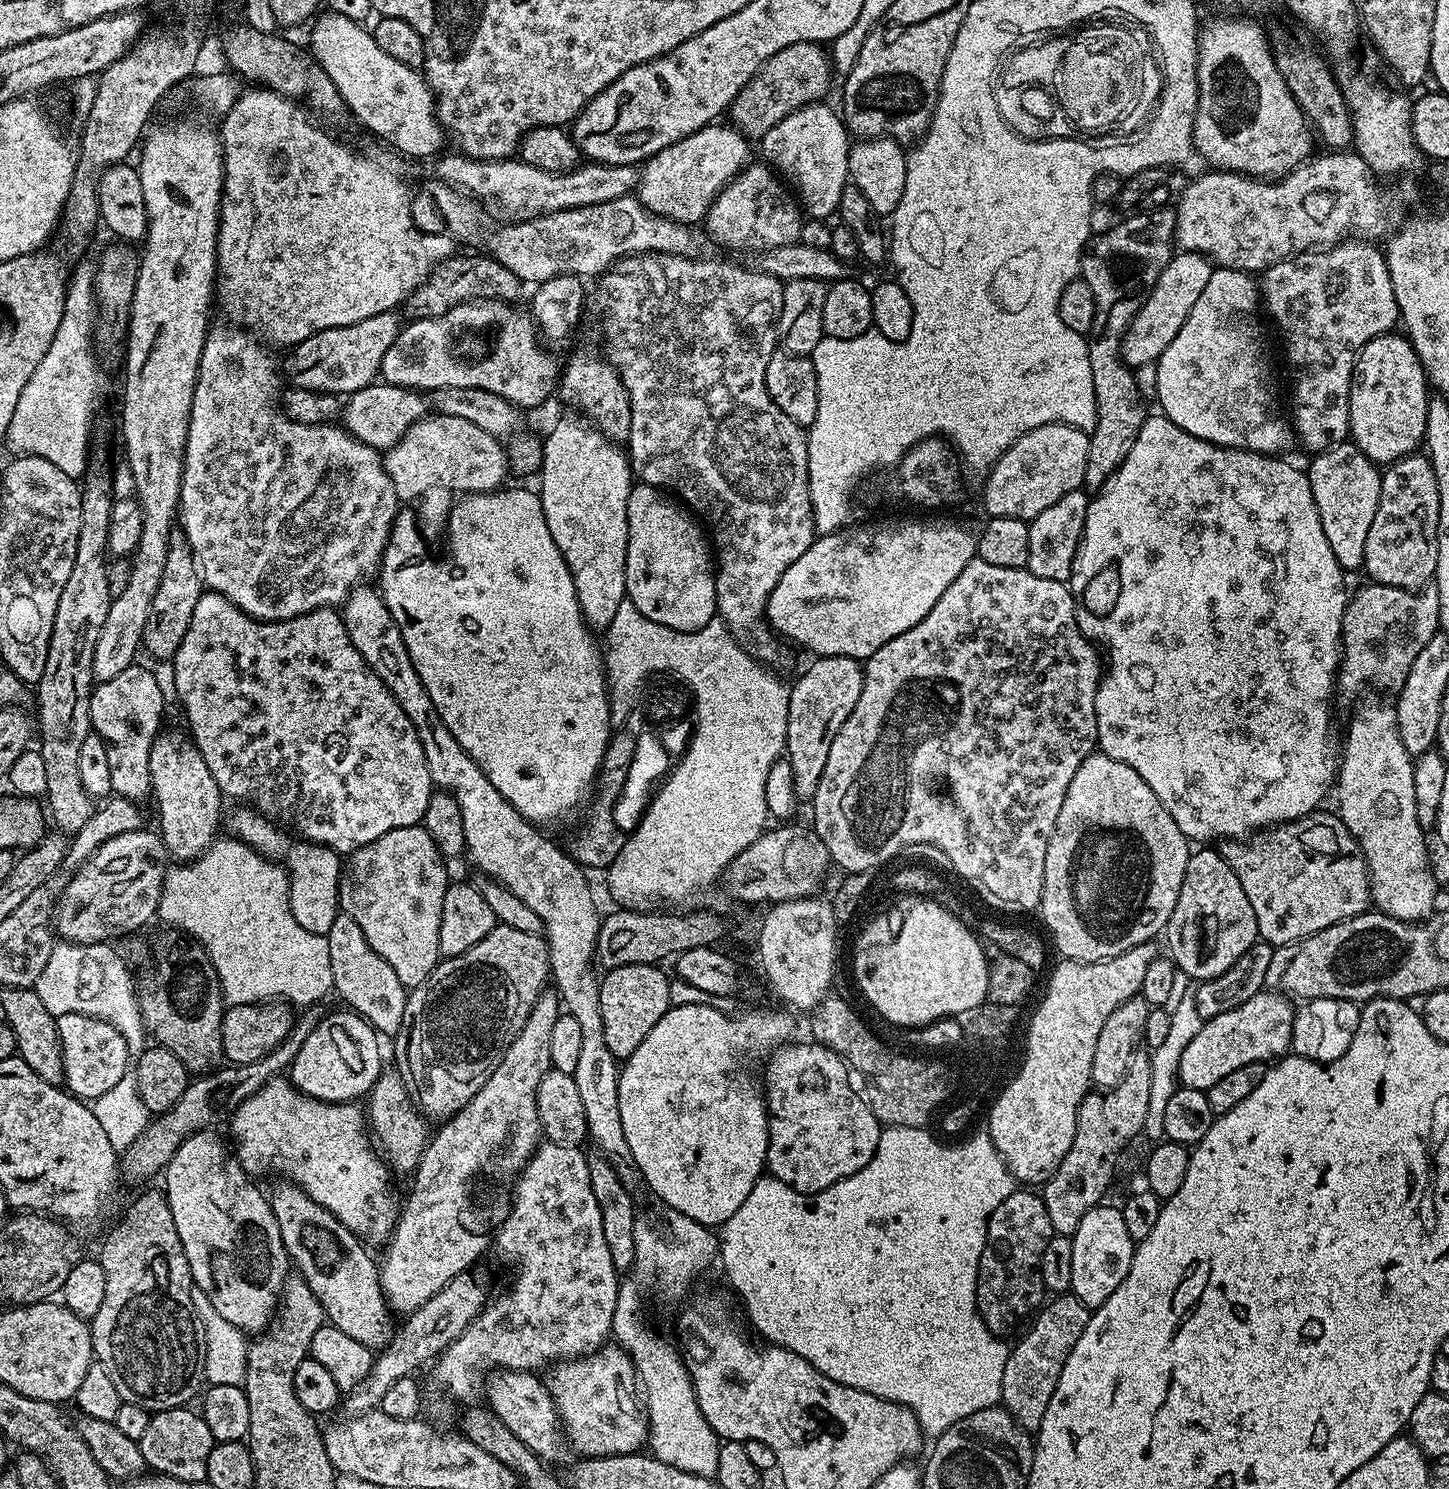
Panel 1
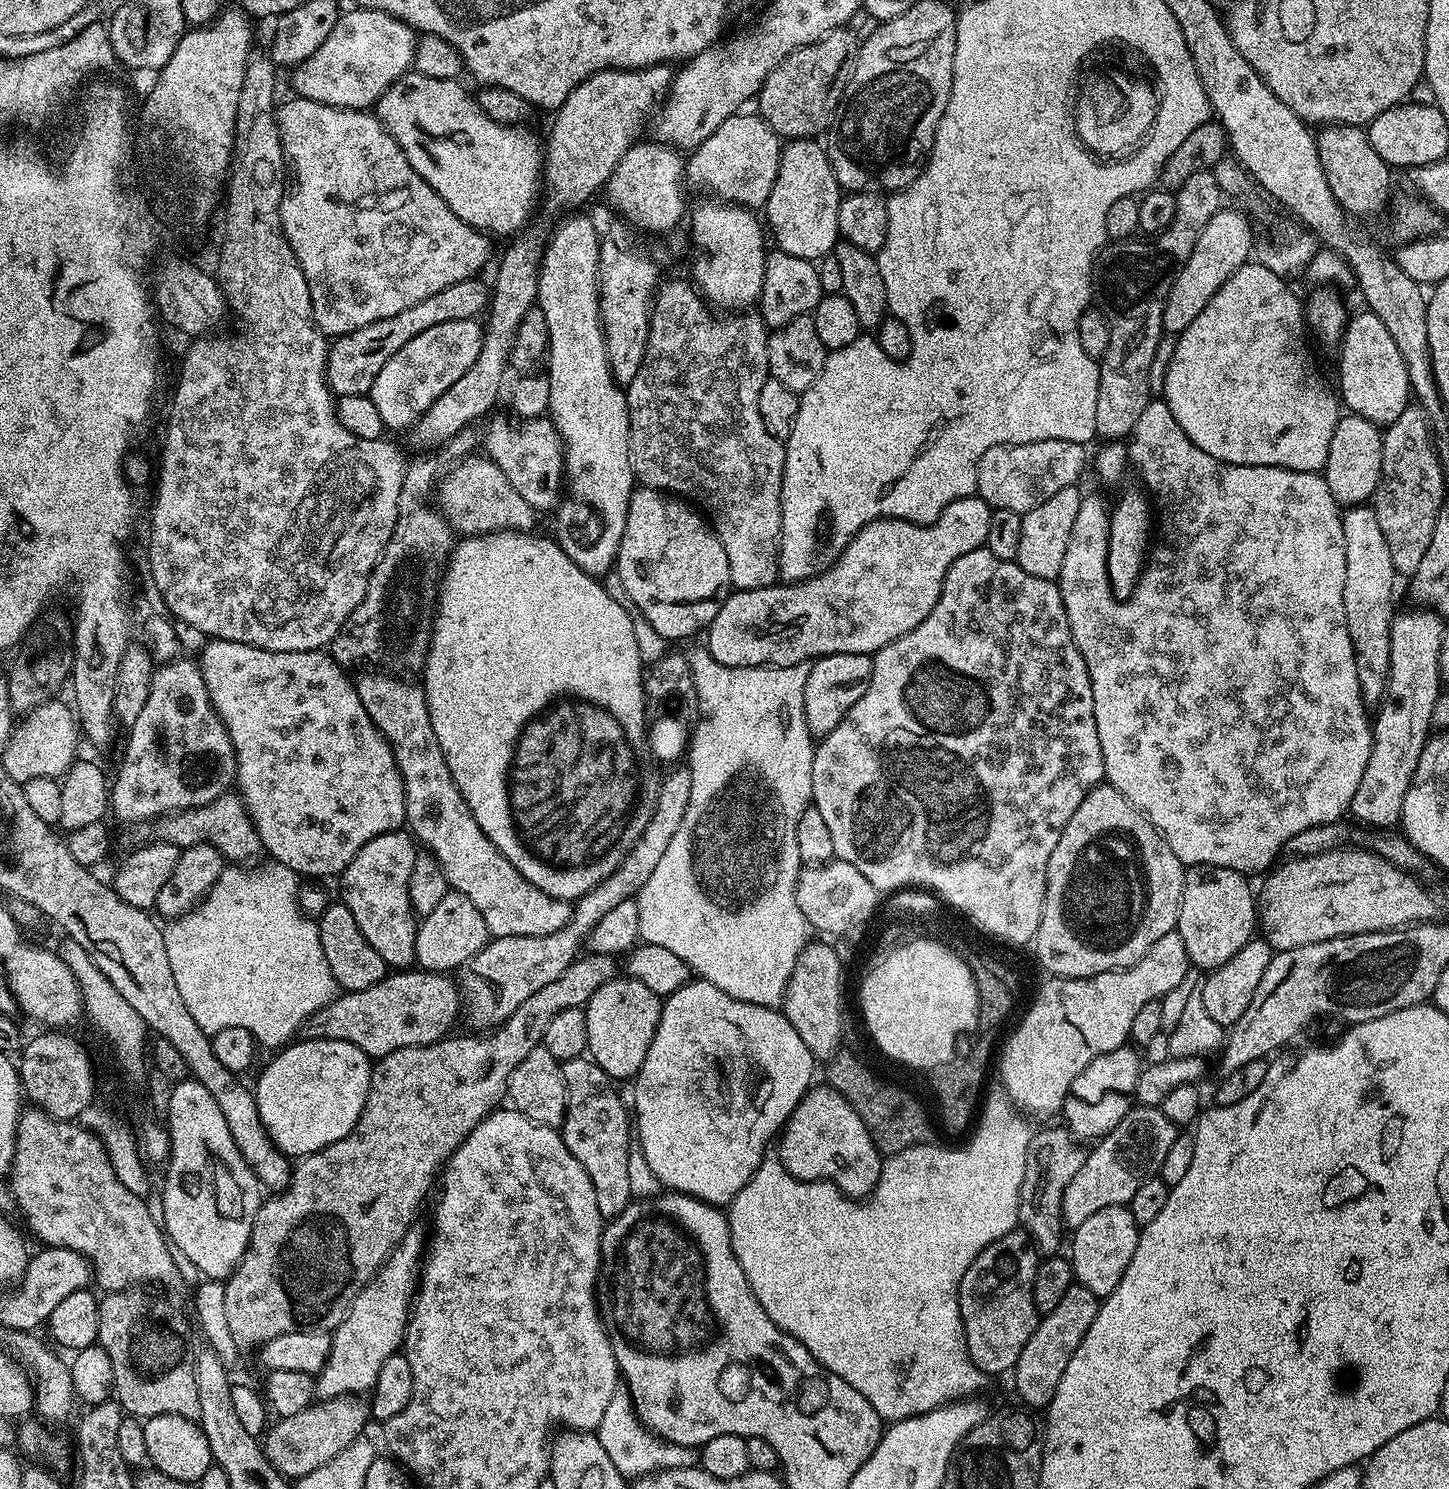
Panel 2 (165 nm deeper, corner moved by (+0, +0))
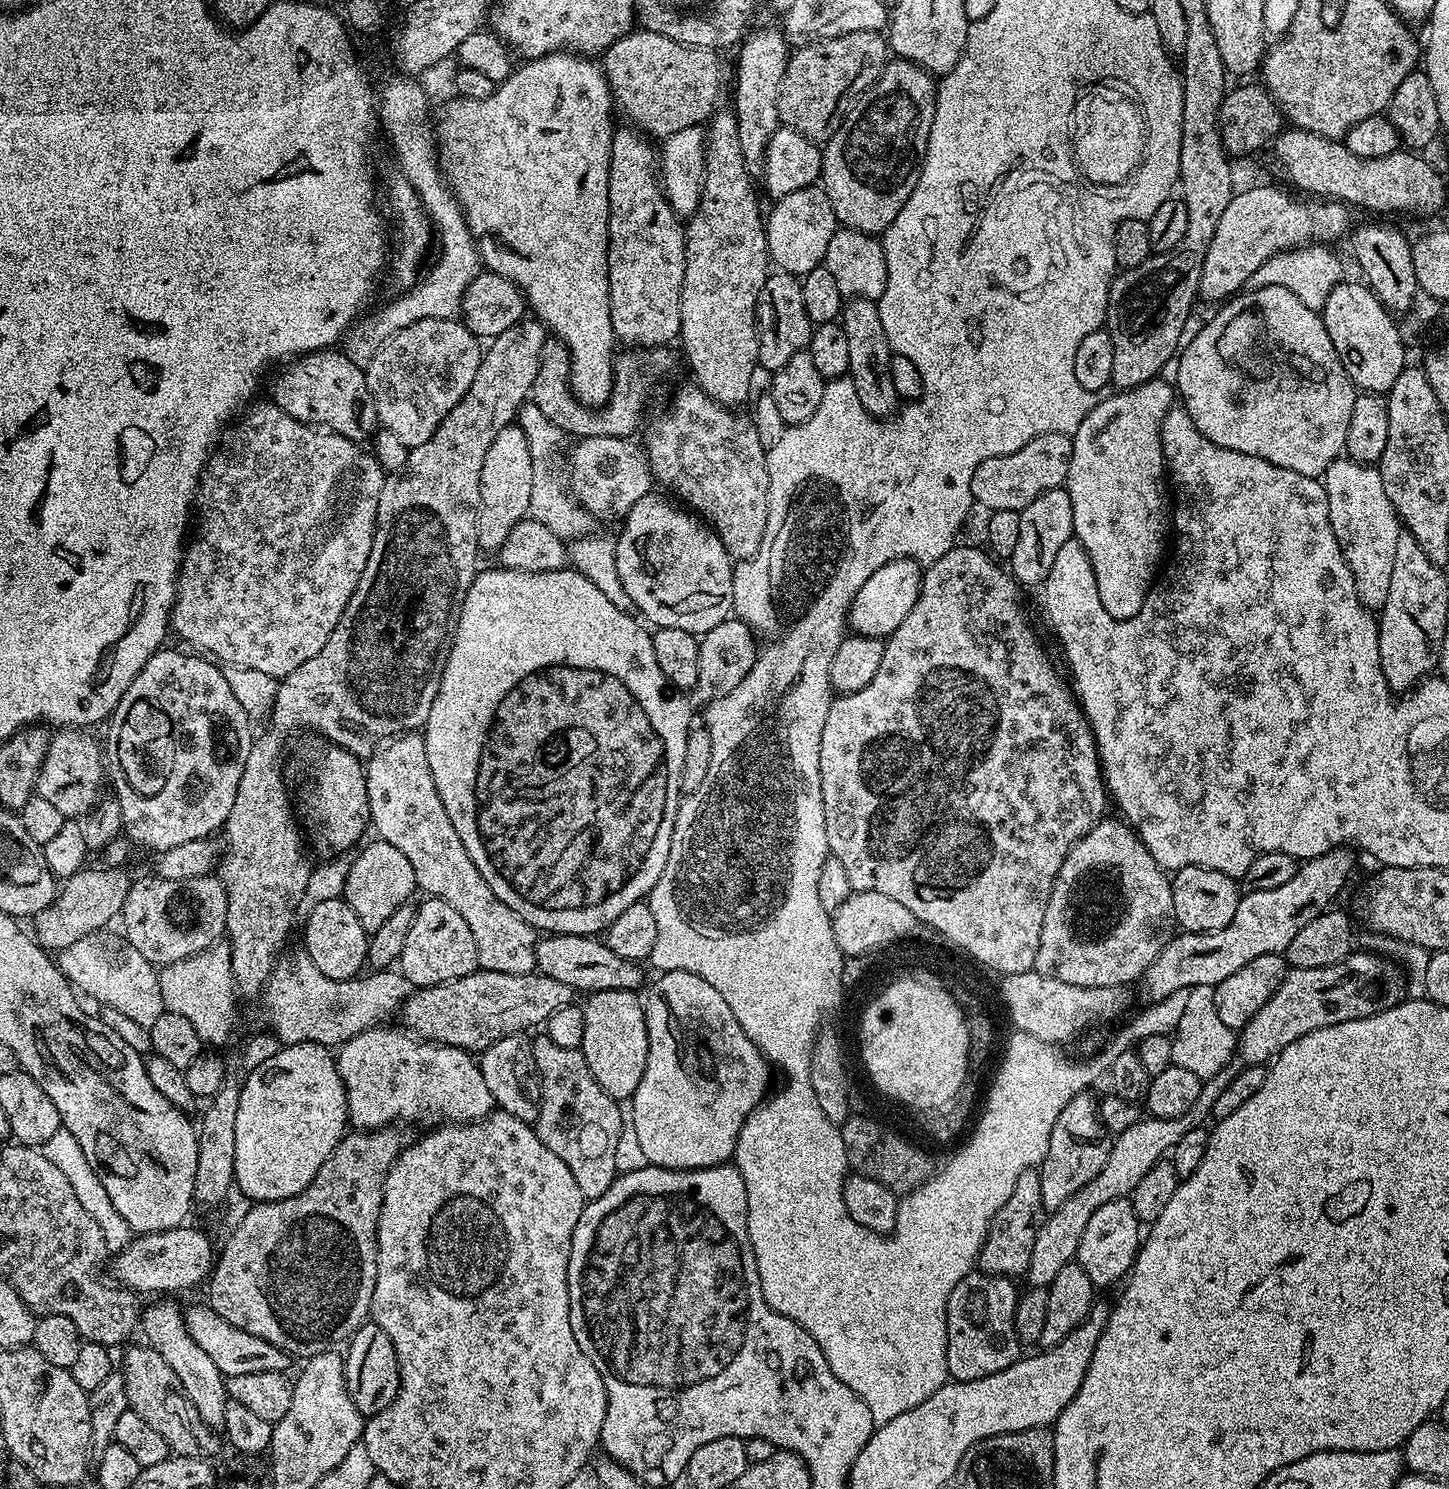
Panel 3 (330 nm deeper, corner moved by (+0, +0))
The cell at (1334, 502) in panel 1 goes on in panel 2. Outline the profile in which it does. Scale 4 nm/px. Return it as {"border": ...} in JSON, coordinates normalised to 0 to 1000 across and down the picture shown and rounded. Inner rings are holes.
{"border":[[[932,278],[925,279],[923,286],[921,286],[921,294],[918,294],[918,305],[915,308],[912,319],[918,332],[921,332],[923,338],[925,340],[941,340],[950,332],[950,327],[954,318],[954,302],[955,293],[953,288],[943,281]]]}

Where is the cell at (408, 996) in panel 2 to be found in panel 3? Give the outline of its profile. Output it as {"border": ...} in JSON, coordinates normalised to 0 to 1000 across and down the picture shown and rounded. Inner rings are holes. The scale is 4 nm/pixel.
{"border":[[[329,651],[319,657],[313,657],[311,660],[300,661],[296,664],[285,666],[278,672],[275,682],[279,684],[278,690],[291,698],[297,698],[300,701],[310,701],[315,705],[331,708],[350,696],[358,696],[366,694],[366,690],[375,688],[382,681],[382,678],[388,678],[388,676],[398,674],[398,664],[391,662],[391,660],[385,660],[385,657],[373,655],[369,652],[357,654],[337,653]]]}

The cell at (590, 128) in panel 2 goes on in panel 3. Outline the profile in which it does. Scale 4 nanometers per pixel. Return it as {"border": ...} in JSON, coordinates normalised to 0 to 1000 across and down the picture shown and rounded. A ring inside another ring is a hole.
{"border":[[[437,20],[416,35],[415,45],[422,61],[422,69],[427,77],[429,75],[434,84],[441,86],[448,92],[458,93],[468,90],[468,87],[473,87],[473,85],[485,84],[495,75],[497,64],[500,62],[500,43],[497,38],[498,36],[493,32],[465,28],[465,26],[460,26],[453,21]]]}

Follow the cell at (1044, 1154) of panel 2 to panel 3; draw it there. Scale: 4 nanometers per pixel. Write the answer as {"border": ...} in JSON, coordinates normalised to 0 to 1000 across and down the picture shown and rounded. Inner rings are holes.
{"border":[[[709,784],[705,786],[705,788],[703,788],[703,794],[700,794],[700,799],[697,799],[697,805],[692,807],[689,815],[686,815],[682,823],[682,831],[680,831],[675,844],[676,854],[682,854],[685,857],[706,858],[711,850],[716,824],[715,816],[717,814],[719,814],[718,788],[715,784]]]}

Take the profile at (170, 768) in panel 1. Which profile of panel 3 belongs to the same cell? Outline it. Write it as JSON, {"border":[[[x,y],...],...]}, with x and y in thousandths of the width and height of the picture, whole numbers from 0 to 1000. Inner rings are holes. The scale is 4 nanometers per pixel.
{"border":[[[107,587],[92,590],[84,613],[86,629],[91,639],[107,649],[119,647],[146,637],[155,628],[157,604],[155,592],[144,587],[128,591],[115,591]]]}

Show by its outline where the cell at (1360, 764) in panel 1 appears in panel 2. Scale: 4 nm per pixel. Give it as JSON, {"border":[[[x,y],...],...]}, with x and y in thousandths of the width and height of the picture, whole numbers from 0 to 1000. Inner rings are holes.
{"border":[[[933,340],[927,345],[926,359],[929,361],[929,391],[926,394],[926,407],[929,415],[929,423],[934,434],[934,447],[937,447],[937,461],[944,474],[952,473],[955,469],[959,453],[959,420],[962,413],[961,400],[963,398],[965,385],[959,377],[959,368],[951,354],[950,343],[945,340]]]}

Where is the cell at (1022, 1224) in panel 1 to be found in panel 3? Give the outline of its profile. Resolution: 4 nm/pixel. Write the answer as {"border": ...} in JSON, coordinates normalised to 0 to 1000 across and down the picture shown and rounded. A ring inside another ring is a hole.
{"border":[[[671,853],[656,866],[656,874],[653,874],[653,917],[655,925],[660,928],[672,928],[694,920],[705,913],[705,901],[700,893],[700,880],[703,865],[694,857],[685,857],[682,854]]]}

